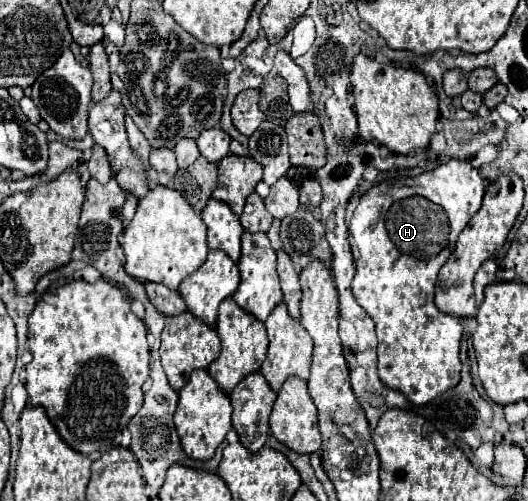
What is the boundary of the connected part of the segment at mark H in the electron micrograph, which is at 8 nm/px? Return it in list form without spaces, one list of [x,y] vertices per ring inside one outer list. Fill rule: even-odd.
[[[451,159],[445,165],[439,165],[433,171],[425,171],[419,177],[385,181],[371,187],[361,197],[361,203],[349,219],[349,233],[355,247],[359,249],[357,275],[353,279],[351,291],[377,327],[379,379],[387,387],[407,395],[407,401],[413,405],[425,405],[459,385],[459,347],[463,335],[461,319],[437,311],[433,295],[437,275],[447,257],[455,251],[459,237],[451,235],[451,229],[459,229],[459,213],[477,213],[481,209],[483,195],[485,181],[479,171],[469,161],[463,163],[459,159]]]

